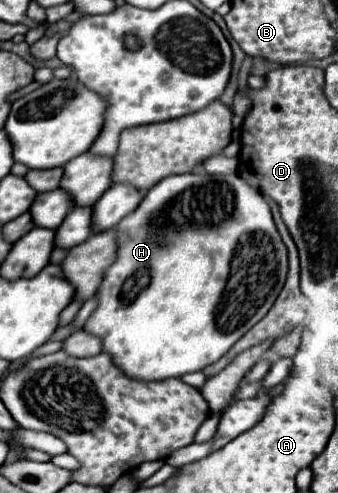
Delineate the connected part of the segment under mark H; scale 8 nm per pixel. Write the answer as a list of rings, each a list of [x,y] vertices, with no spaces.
[[[188,173],[188,175],[170,175],[156,183],[140,201],[136,211],[126,215],[120,225],[116,227],[116,261],[106,269],[104,279],[96,291],[98,305],[90,319],[84,325],[84,331],[94,333],[102,339],[102,353],[110,353],[112,361],[118,369],[124,371],[124,375],[144,381],[164,381],[170,377],[182,377],[186,373],[202,371],[204,367],[216,363],[224,353],[230,351],[230,347],[246,333],[250,331],[274,305],[280,289],[284,287],[286,273],[288,273],[288,253],[286,247],[276,231],[276,225],[272,221],[272,213],[264,197],[254,191],[254,187],[242,183],[238,175],[208,175],[208,173]]]

